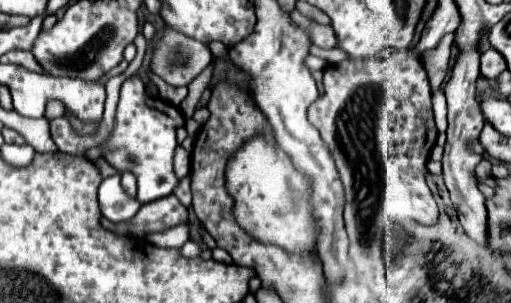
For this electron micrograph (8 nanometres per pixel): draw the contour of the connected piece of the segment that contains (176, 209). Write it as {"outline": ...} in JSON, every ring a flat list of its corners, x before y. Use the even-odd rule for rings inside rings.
{"outline":[[175,194,141,206,137,216,133,220,129,220,129,224,113,224,113,222,101,218,101,224,105,228,109,228,117,234,133,234,139,238,141,238,141,232,151,232,151,230,163,232,163,230,169,230,169,228,185,224,185,222,189,222,189,210,179,202,179,198]]}

